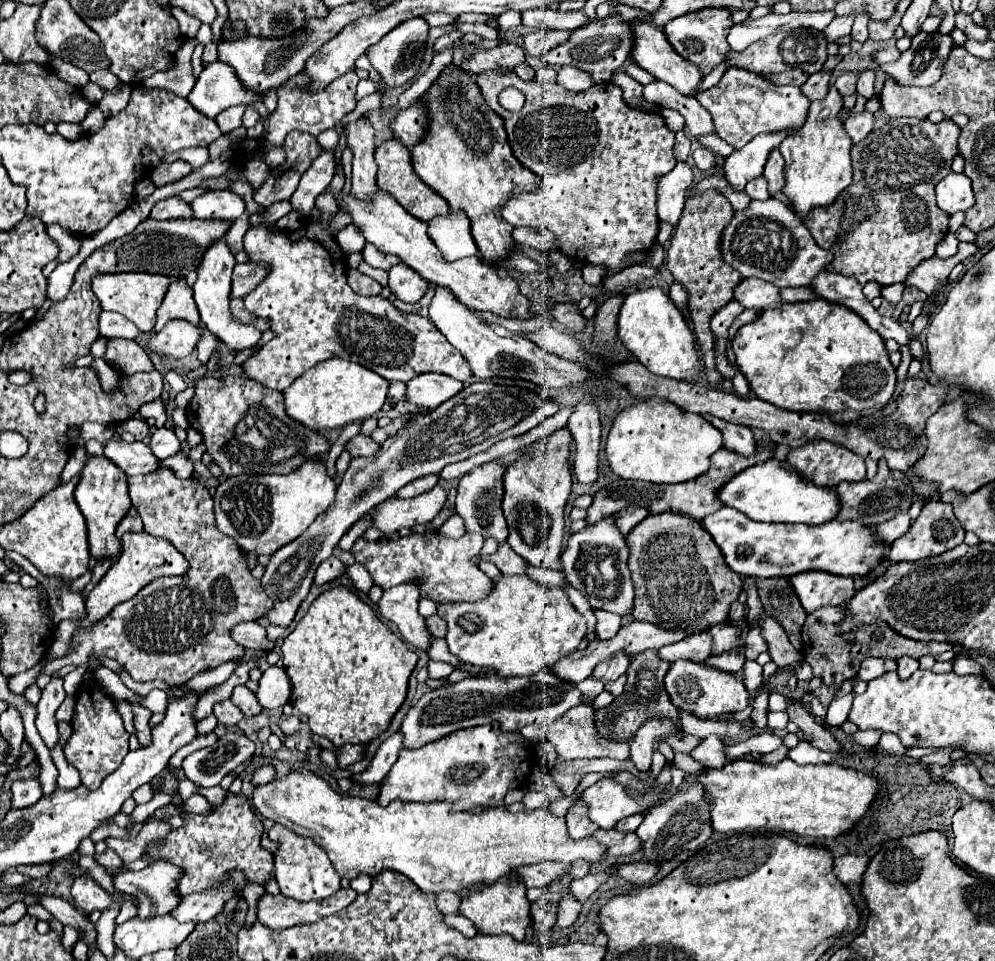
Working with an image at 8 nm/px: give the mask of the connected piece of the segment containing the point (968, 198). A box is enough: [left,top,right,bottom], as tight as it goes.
[936,171,976,215]

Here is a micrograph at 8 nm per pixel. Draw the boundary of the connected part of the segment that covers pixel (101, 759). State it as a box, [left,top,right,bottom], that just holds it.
[64,681,128,791]

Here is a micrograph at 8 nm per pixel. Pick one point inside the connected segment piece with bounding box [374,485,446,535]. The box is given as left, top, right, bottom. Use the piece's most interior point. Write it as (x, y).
(395, 513)

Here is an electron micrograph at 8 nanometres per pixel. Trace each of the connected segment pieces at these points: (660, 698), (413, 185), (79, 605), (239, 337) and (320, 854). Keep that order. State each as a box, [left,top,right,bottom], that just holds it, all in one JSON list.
[[596,651,678,741],[374,139,450,221],[5,551,84,623],[194,239,262,353],[268,825,340,901]]

